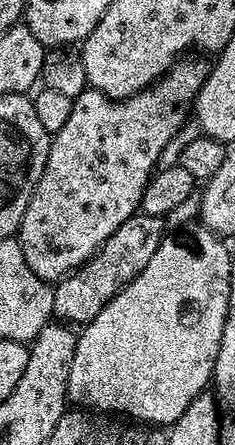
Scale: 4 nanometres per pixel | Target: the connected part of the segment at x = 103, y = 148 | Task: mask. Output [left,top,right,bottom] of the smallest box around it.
[18,55,210,283]

